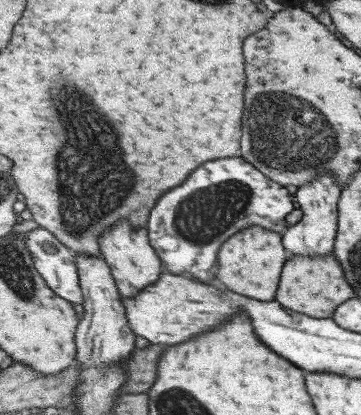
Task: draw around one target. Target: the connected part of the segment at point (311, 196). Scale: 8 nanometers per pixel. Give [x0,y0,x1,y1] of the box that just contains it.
[282,173,341,257]

